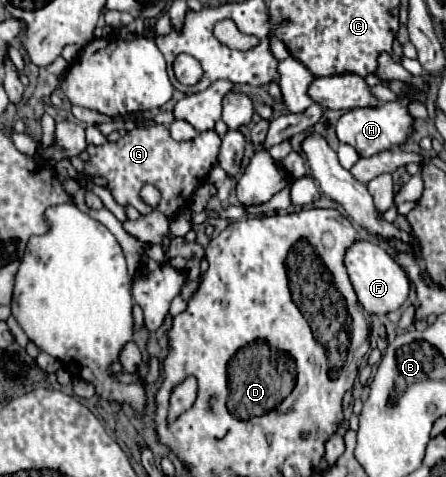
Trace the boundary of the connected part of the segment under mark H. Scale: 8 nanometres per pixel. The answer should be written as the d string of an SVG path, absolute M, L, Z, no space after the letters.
M428 84L424 86L424 90L418 90L416 86L408 86L408 92L400 94L394 102L382 102L382 106L374 106L374 108L368 106L368 108L348 110L340 116L340 120L336 124L336 134L338 134L340 142L346 142L346 144L354 146L362 158L368 158L368 156L374 156L382 150L390 150L394 146L400 146L414 132L414 118L410 116L408 106L412 102L424 104L426 94L428 94Z

